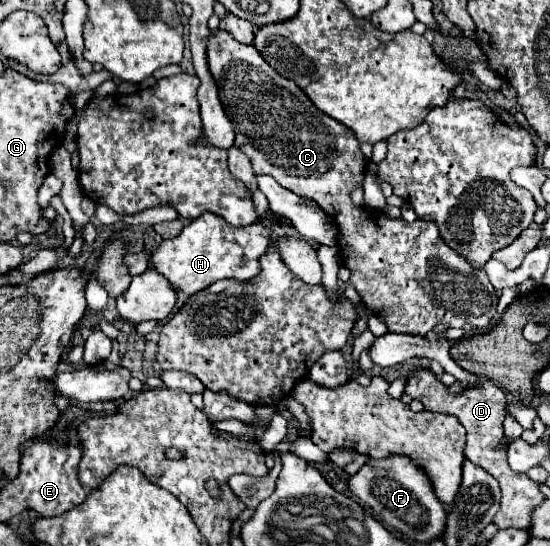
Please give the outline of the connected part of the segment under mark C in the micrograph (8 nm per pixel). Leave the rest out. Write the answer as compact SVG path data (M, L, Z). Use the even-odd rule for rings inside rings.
M226 31L218 35L218 41L208 41L206 59L210 75L218 85L222 107L234 125L234 145L250 159L256 175L274 177L282 187L292 189L296 195L318 203L322 211L326 211L326 215L336 221L340 229L338 247L342 251L344 265L352 271L350 279L364 305L386 323L388 331L426 335L436 325L446 325L460 327L470 333L490 323L490 319L496 315L498 295L488 281L488 275L482 269L470 267L470 263L460 259L456 251L450 251L450 247L442 243L438 227L434 227L430 219L416 219L412 225L408 225L402 219L388 219L380 211L352 205L350 193L362 185L364 169L368 163L360 151L360 141L356 139L354 131L316 109L316 105L296 83L282 79L274 69L270 69L262 55L258 55L254 45L234 41L234 37Z

